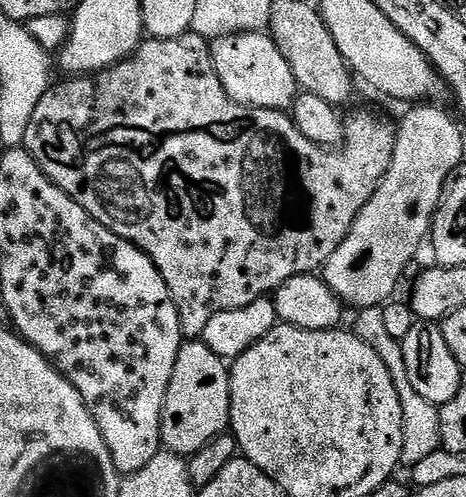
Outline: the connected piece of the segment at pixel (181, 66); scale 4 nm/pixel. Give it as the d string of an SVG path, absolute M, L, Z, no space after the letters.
M191 30L185 32L183 36L168 38L167 40L156 40L153 38L143 39L142 43L138 45L138 49L136 49L127 60L121 60L119 64L114 64L112 67L105 68L99 72L71 75L69 78L66 78L63 84L55 83L44 94L44 98L40 98L40 106L36 106L36 114L32 114L32 122L28 122L28 134L26 135L24 147L26 151L29 152L30 157L38 163L39 170L41 170L56 187L60 190L64 190L64 194L71 196L80 206L84 206L84 210L88 210L88 214L92 218L96 218L96 222L100 222L108 230L112 230L112 234L124 238L130 244L135 244L135 246L154 263L156 270L160 270L160 274L168 286L168 294L172 294L172 302L178 307L180 330L182 331L183 337L198 338L201 337L204 326L208 326L208 321L212 318L216 318L216 314L220 314L224 310L240 310L244 306L256 302L261 296L270 296L277 292L279 286L284 282L288 282L288 278L317 273L319 269L325 265L326 260L332 258L336 246L340 246L340 242L344 242L348 230L354 224L354 220L360 214L362 207L370 201L372 194L378 189L378 182L384 178L384 174L392 162L394 138L396 135L395 125L393 123L390 125L382 116L369 116L366 112L354 112L350 117L347 115L344 121L346 135L343 137L340 147L335 150L334 148L323 148L322 145L316 142L308 142L308 138L304 138L304 134L300 134L300 130L294 124L293 119L291 119L285 111L276 108L253 108L252 106L244 106L243 104L236 103L232 98L228 98L228 94L216 74L207 37L197 36L195 32Z

